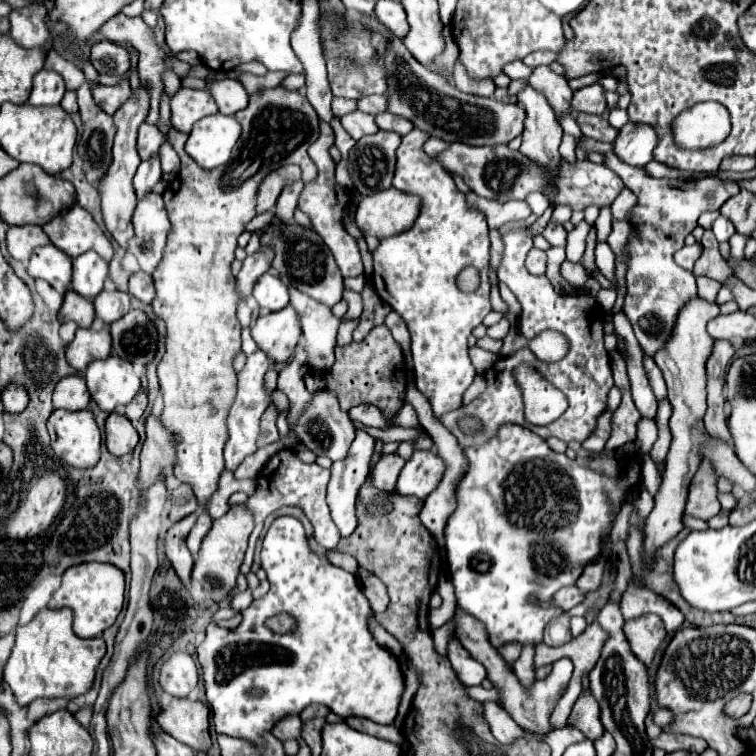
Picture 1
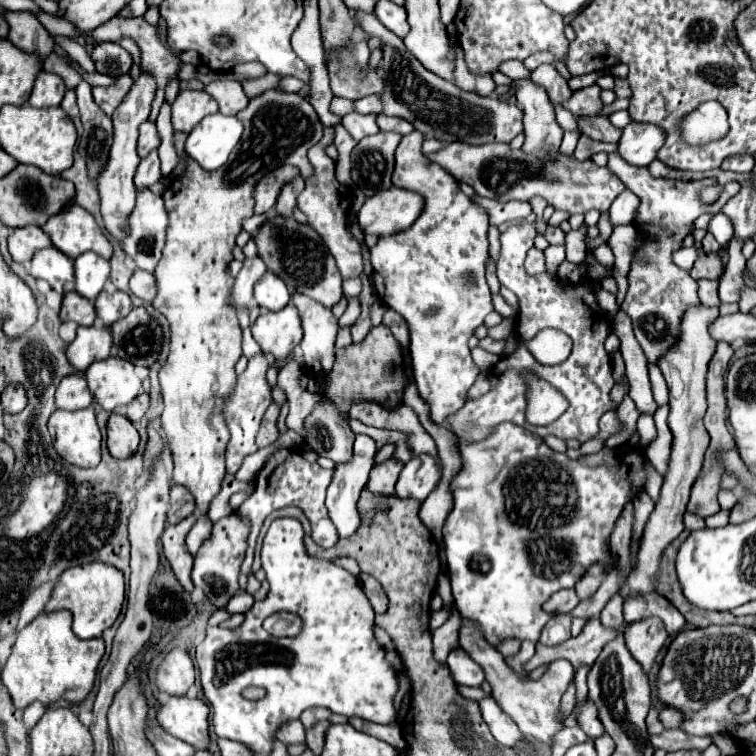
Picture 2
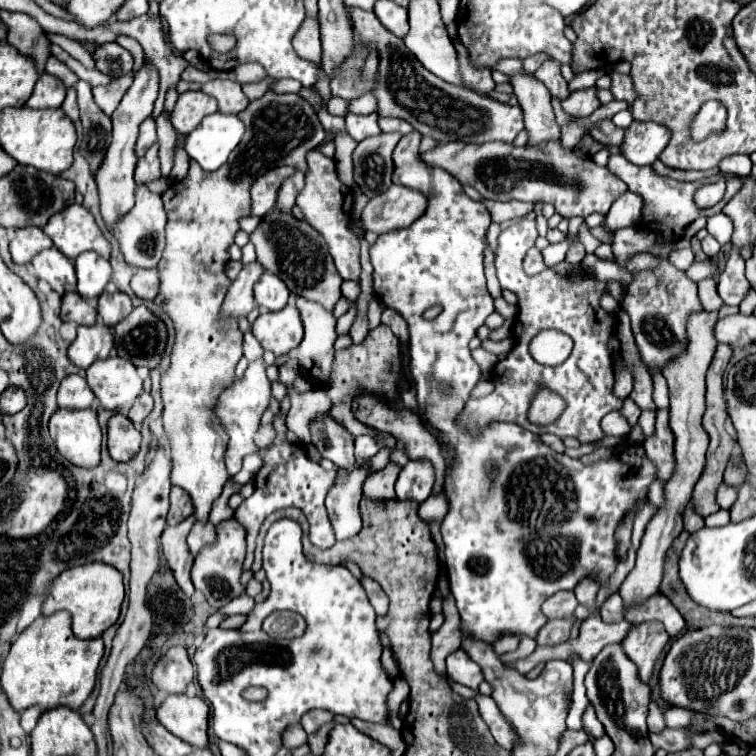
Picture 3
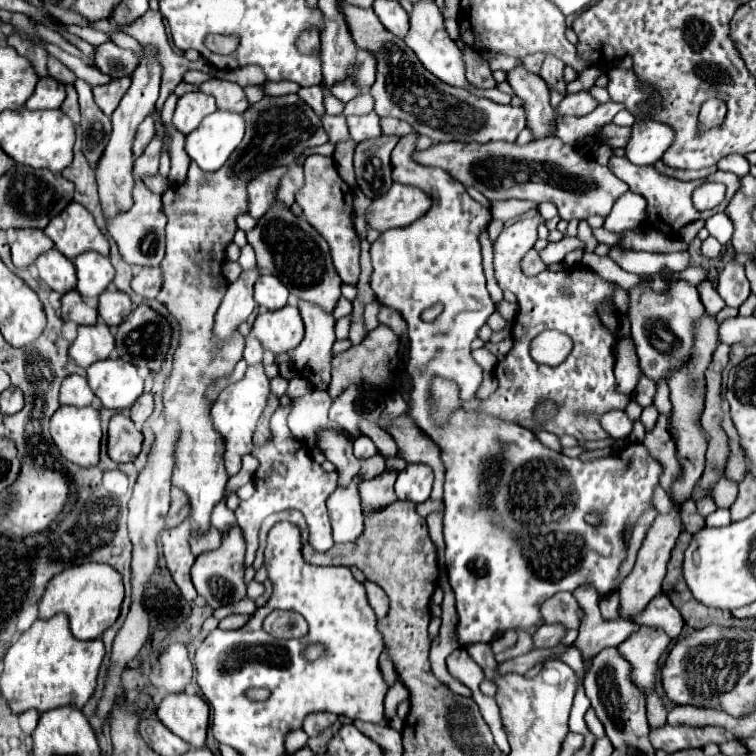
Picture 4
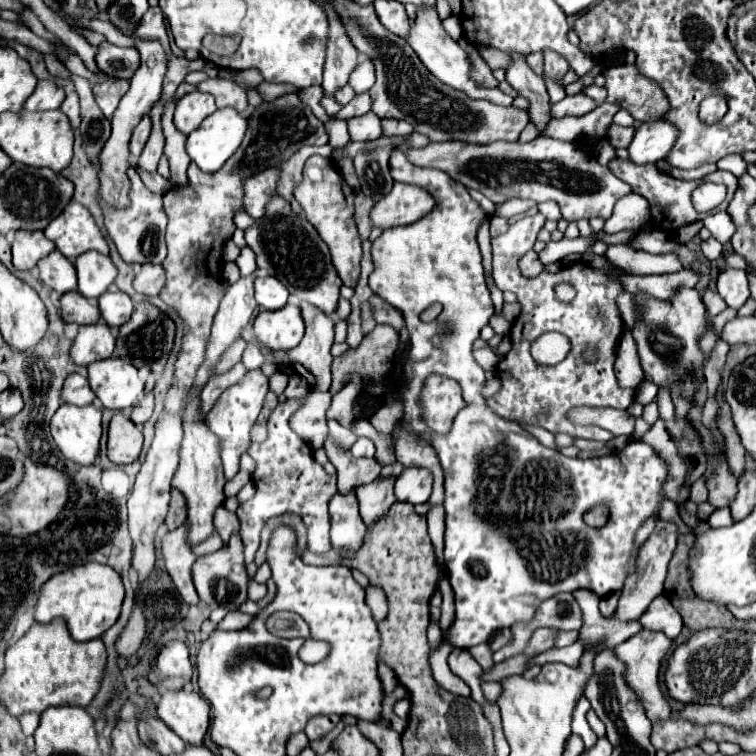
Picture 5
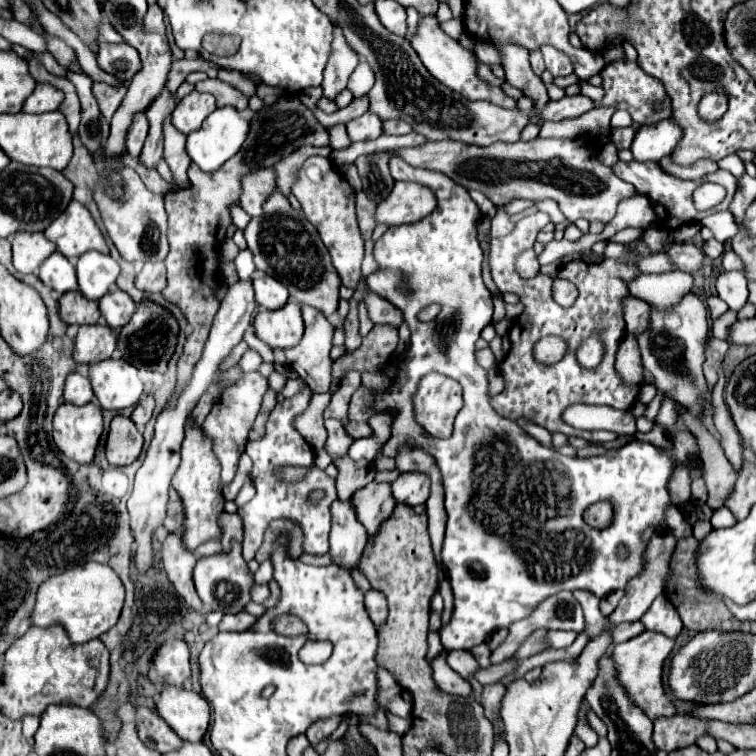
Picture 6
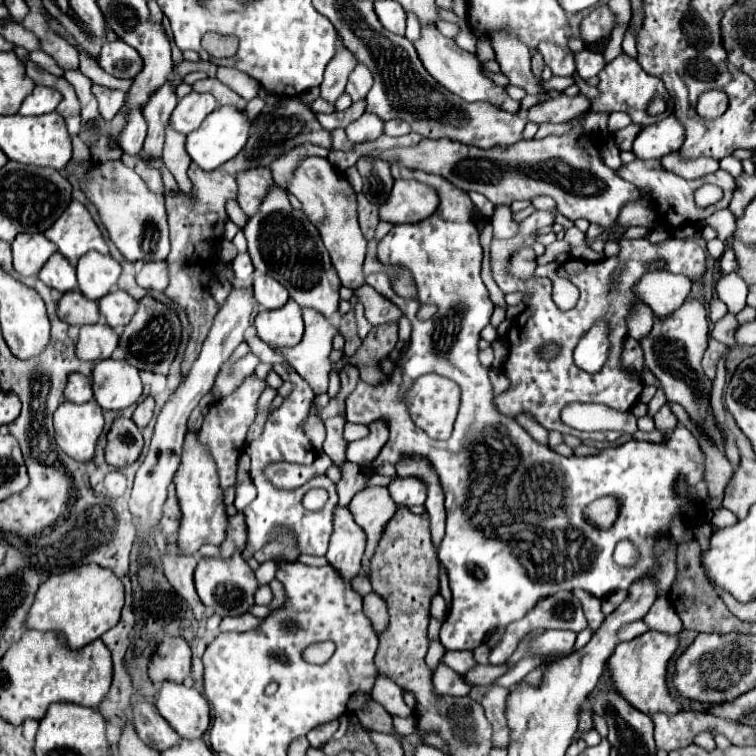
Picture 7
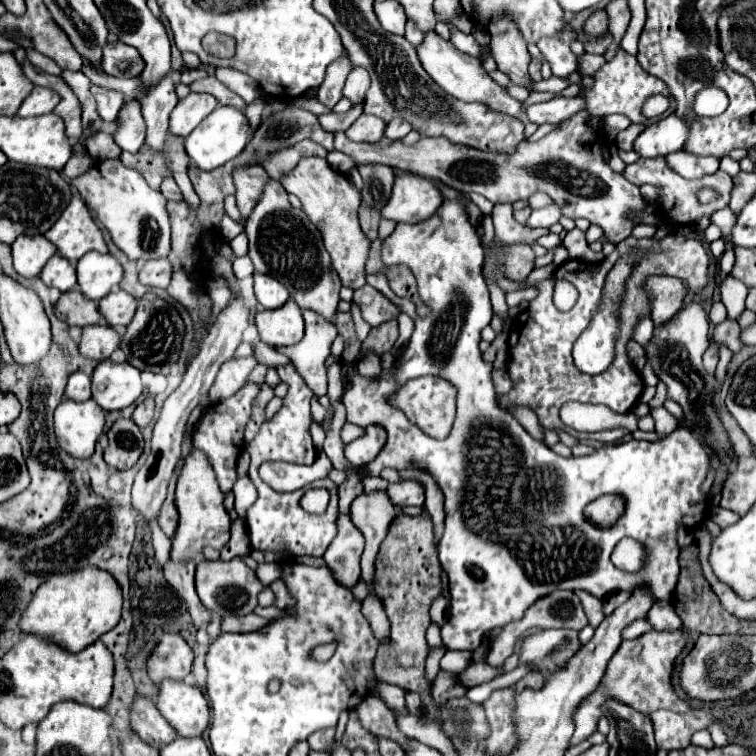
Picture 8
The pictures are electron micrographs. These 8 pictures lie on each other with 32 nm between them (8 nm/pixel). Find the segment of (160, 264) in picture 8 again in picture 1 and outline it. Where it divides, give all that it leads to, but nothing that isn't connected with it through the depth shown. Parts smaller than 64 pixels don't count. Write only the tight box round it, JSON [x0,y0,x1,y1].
[128,272,154,304]

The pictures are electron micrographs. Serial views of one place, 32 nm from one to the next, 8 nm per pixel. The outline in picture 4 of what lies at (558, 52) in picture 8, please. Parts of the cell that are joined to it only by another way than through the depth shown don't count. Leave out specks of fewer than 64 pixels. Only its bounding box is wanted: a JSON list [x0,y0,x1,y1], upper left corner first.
[538,56,566,94]

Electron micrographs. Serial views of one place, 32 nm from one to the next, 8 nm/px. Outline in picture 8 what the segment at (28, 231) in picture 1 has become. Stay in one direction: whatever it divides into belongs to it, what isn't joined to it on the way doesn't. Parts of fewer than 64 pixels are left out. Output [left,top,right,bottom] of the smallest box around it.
[12,234,58,278]

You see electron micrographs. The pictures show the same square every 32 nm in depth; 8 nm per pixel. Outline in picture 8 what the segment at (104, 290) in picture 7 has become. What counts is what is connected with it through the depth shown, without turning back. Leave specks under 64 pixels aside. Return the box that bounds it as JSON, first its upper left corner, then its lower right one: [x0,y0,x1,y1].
[78,252,122,300]

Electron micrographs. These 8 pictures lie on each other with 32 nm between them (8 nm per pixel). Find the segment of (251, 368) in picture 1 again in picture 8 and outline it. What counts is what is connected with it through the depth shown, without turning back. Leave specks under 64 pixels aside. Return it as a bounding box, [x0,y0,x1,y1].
[192,382,262,492]

